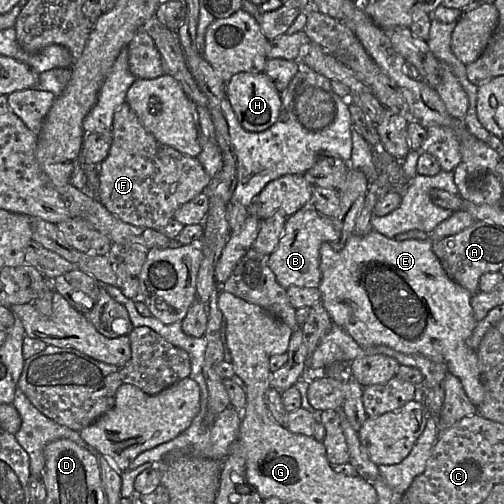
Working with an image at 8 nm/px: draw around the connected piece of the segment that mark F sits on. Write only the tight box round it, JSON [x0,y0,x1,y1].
[97,102,211,229]

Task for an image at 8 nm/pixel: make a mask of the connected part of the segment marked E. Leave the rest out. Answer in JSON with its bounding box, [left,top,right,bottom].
[318,210,484,407]

